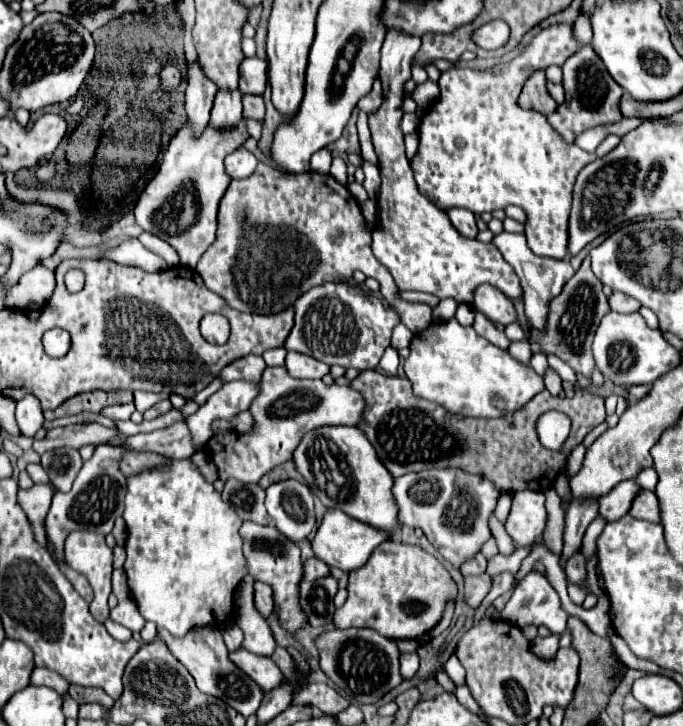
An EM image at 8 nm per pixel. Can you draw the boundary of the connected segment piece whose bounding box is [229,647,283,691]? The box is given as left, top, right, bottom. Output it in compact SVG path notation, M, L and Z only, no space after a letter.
M243 647L235 649L229 653L229 659L241 669L245 671L251 679L255 679L265 691L275 689L281 681L283 681L283 673L279 671L279 667L269 659L269 657L259 657L259 655L251 655L249 651L245 651Z

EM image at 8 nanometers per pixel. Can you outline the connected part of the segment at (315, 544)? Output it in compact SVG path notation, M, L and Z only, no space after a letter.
M333 509L333 511L327 511L323 515L323 521L321 521L315 537L311 539L311 549L313 549L315 557L325 561L329 567L339 567L343 571L353 571L357 567L361 567L369 559L371 551L379 543L383 543L385 539L387 539L387 533L377 531L371 525L361 523L361 521L345 515L339 509Z

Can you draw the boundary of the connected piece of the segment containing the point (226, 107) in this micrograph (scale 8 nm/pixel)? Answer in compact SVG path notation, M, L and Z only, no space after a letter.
M219 91L215 97L215 105L211 111L209 125L217 131L225 131L235 127L241 121L241 93L239 91Z

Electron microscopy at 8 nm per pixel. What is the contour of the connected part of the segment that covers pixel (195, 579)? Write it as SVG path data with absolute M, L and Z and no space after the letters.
M173 459L169 467L143 471L127 479L123 517L127 523L127 561L123 569L139 613L173 635L185 635L195 625L221 627L233 615L233 591L247 569L239 539L241 519L221 501L213 485L199 475L189 459Z

